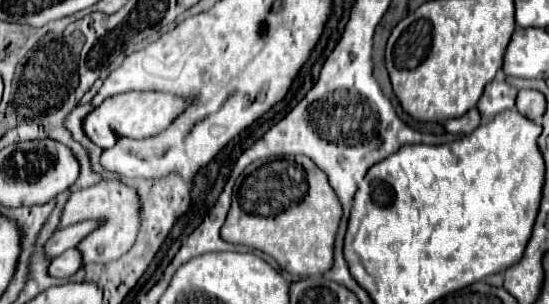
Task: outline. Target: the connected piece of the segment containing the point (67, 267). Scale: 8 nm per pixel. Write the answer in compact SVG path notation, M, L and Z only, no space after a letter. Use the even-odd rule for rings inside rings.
M69 249L65 251L63 255L55 257L47 269L47 273L51 277L57 277L57 279L67 279L71 277L77 269L81 267L81 253L77 249Z

